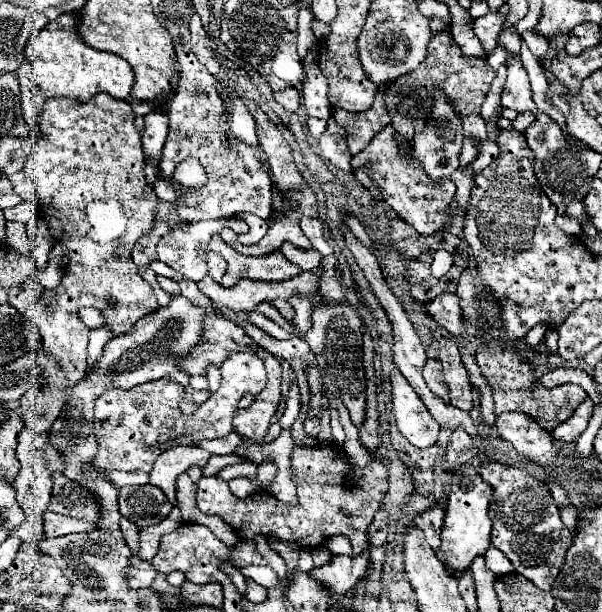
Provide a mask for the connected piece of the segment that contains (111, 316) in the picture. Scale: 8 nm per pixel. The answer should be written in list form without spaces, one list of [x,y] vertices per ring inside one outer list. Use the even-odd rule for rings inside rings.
[[[99,93],[87,103],[53,97],[47,99],[39,123],[45,139],[39,139],[35,145],[29,161],[25,163],[25,175],[37,187],[43,219],[49,223],[51,235],[55,241],[67,245],[67,265],[63,267],[61,285],[53,291],[45,291],[43,299],[35,303],[35,315],[31,319],[41,329],[45,351],[57,359],[59,371],[67,377],[69,387],[73,387],[87,373],[89,329],[77,317],[79,307],[93,307],[101,311],[115,337],[131,331],[143,315],[149,315],[159,307],[151,285],[141,279],[135,263],[131,261],[131,249],[137,239],[153,229],[157,195],[145,183],[141,135],[135,131],[135,113],[127,101],[113,99],[105,93]],[[107,295],[117,301],[115,307],[107,305]]]

